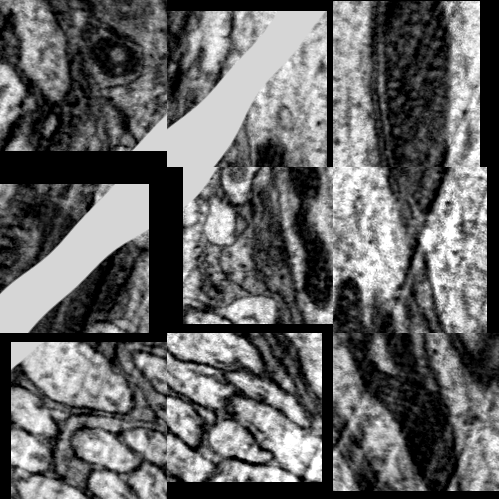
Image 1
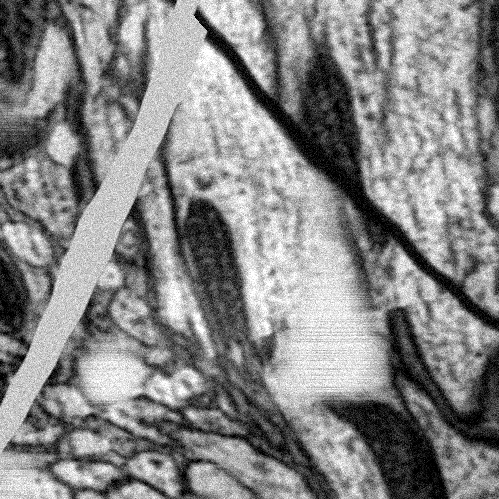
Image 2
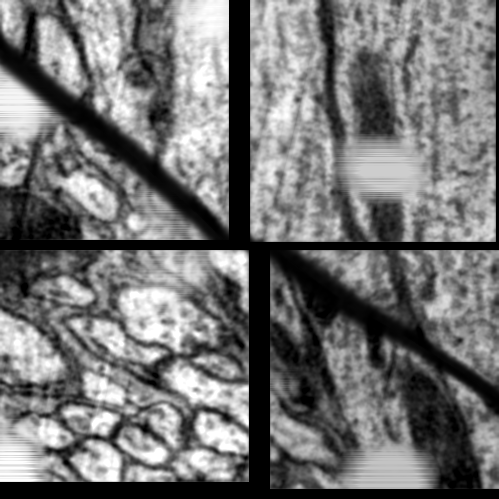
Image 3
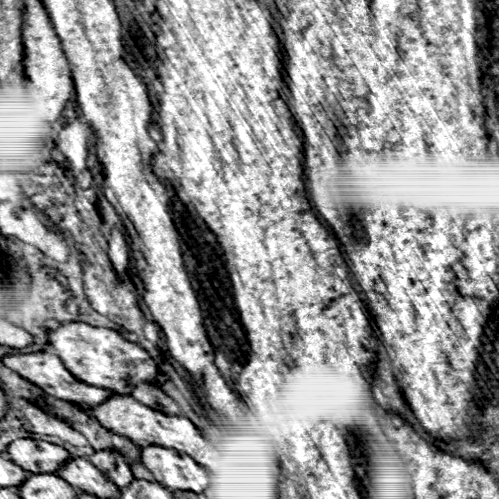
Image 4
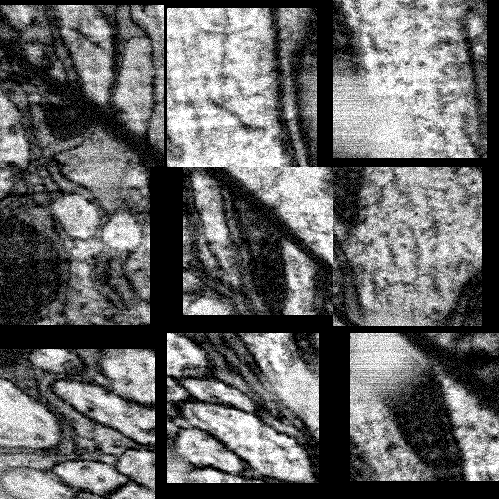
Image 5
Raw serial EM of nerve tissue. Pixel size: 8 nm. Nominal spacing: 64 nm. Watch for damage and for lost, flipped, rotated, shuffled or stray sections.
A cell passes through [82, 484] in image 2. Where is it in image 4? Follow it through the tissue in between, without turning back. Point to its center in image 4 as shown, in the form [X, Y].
[37, 456]

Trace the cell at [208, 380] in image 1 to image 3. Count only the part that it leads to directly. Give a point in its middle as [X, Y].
[108, 339]

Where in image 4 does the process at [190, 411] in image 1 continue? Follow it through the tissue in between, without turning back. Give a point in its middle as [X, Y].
[118, 468]

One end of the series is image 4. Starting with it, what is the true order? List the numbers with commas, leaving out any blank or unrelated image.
4, 3, 2, 5, 1

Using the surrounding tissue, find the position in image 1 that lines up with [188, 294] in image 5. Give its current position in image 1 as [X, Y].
[234, 292]

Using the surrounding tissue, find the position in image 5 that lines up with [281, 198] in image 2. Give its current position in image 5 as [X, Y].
[279, 188]

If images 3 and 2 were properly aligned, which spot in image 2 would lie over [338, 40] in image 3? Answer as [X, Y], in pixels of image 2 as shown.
[285, 82]

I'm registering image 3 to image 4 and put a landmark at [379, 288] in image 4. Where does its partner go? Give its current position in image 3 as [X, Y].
[426, 297]

